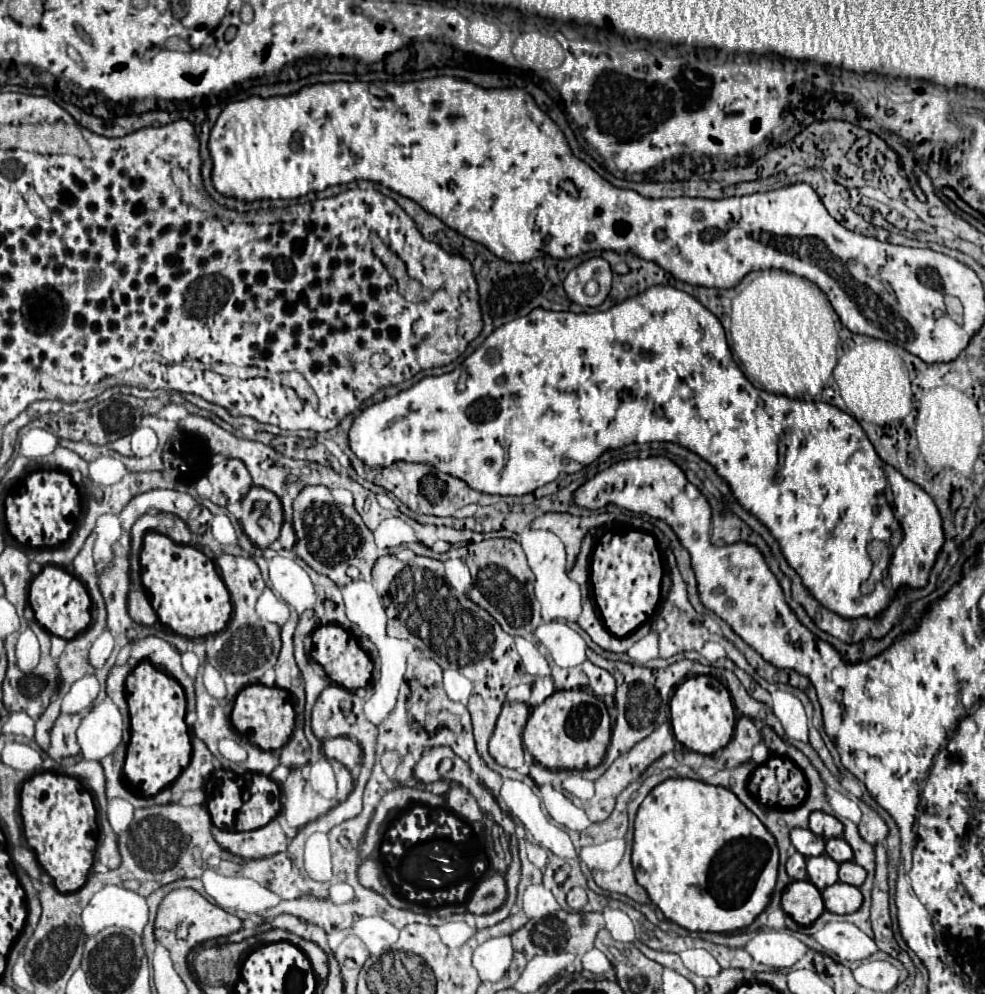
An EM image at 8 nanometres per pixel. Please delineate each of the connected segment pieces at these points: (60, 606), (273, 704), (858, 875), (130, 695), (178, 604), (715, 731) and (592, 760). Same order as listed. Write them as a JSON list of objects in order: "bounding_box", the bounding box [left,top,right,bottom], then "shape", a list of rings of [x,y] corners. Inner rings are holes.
[{"bounding_box":[29,566,91,640],"shape":[[[45,566],[35,580],[31,582],[29,588],[29,604],[35,612],[37,622],[47,628],[51,634],[71,640],[77,634],[81,634],[89,624],[91,624],[91,598],[85,590],[85,586],[81,584],[81,580],[69,572],[65,572],[59,566]]]},{"bounding_box":[231,684,295,750],"shape":[[[253,684],[241,690],[241,694],[235,700],[231,722],[237,728],[241,736],[245,736],[251,744],[263,748],[263,750],[279,750],[287,744],[293,728],[295,728],[295,710],[293,700],[287,690],[281,690],[277,686],[269,688],[263,684]]]},{"bounding_box":[839,862,867,886],"shape":[[[843,862],[839,868],[839,880],[845,884],[853,884],[853,886],[861,886],[867,878],[867,872],[863,866],[855,864],[855,862]]]},{"bounding_box":[123,660,191,796],"shape":[[[143,660],[129,674],[125,696],[131,712],[131,742],[123,770],[127,780],[139,788],[143,796],[153,796],[171,786],[191,760],[191,738],[185,724],[185,692],[175,678],[157,670],[149,660]]]},{"bounding_box":[141,532,233,638],"shape":[[[149,532],[143,540],[141,566],[145,568],[143,584],[151,594],[151,604],[161,624],[190,638],[213,636],[225,630],[233,612],[231,598],[215,562],[209,560],[199,548],[177,544],[159,532]]]},{"bounding_box":[671,676,737,754],"shape":[[[713,676],[687,678],[683,684],[677,686],[671,698],[671,726],[675,738],[693,752],[715,754],[717,750],[721,750],[731,740],[735,722],[737,718],[735,718],[731,694],[727,686]]]},{"bounding_box":[523,690,611,770],"shape":[[[557,690],[543,704],[531,708],[523,730],[523,744],[531,756],[551,770],[583,770],[603,762],[611,740],[611,718],[601,698],[585,690]]]}]

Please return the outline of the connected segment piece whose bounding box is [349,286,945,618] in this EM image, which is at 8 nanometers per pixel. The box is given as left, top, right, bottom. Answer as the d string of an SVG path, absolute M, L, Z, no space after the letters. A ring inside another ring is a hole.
M653 286L653 288L645 290L643 295L637 298L636 304L629 304L629 302L630 299L628 298L627 300L616 304L613 308L609 308L607 312L580 314L575 314L573 312L553 312L553 310L537 308L537 310L531 310L531 312L529 312L527 316L523 316L523 318L515 318L513 322L509 322L509 324L505 324L505 326L499 326L499 328L497 328L497 330L495 330L495 332L493 332L493 334L491 334L491 336L489 336L489 338L487 338L487 340L485 340L485 342L483 342L483 344L481 344L481 346L465 360L465 362L463 362L465 372L467 372L467 378L459 380L459 374L455 376L455 372L449 372L449 374L443 374L443 376L429 376L429 378L423 378L423 380L419 380L417 384L413 384L409 390L399 392L397 396L387 398L387 400L383 400L383 402L379 402L379 404L373 404L373 406L367 408L367 410L363 410L363 412L355 418L355 422L353 422L353 426L351 426L351 432L349 432L349 442L351 442L353 452L355 452L369 468L385 468L385 466L389 466L389 464L393 464L393 462L397 462L397 460L405 460L405 462L429 462L429 464L433 464L437 470L447 472L447 474L453 474L453 476L461 478L463 482L469 482L469 486L473 486L473 490L479 490L479 492L485 492L485 494L499 494L499 496L523 496L523 494L529 494L529 492L533 492L535 488L539 488L539 486L543 486L543 484L553 482L553 480L561 474L561 470L565 470L565 472L577 472L577 470L581 470L583 466L587 466L587 464L591 464L593 460L597 460L605 450L621 448L621 446L627 446L627 444L631 444L631 442L639 442L639 444L645 444L645 442L677 442L677 444L681 444L681 446L685 446L685 448L697 452L701 458L705 458L709 464L715 466L717 474L719 474L723 480L729 482L729 486L731 486L735 498L739 500L739 504L741 504L745 510L749 510L753 516L757 516L757 518L771 530L771 534L777 538L777 542L779 542L779 546L781 546L781 550L783 550L783 556L787 558L789 566L793 566L793 568L797 570L797 574L801 574L805 586L809 586L809 590L813 590L813 596L815 596L819 602L825 602L825 606L829 606L829 610L837 610L837 614L841 614L841 616L845 616L845 618L859 618L859 616L875 618L883 608L889 606L889 600L891 600L891 598L889 598L889 592L883 588L883 584L877 584L877 588L875 588L869 596L863 596L863 594L859 592L859 584L861 584L863 580L867 580L867 578L869 578L869 572L871 572L871 560L869 560L869 556L867 556L867 552L865 552L865 544L867 544L869 540L883 540L883 542L889 546L889 552L891 552L891 534L893 534L895 530L901 530L901 532L903 532L903 538L901 538L901 542L899 542L897 546L893 546L893 552L891 552L891 560L889 560L889 568L887 568L891 584L893 584L895 588L907 586L907 584L909 584L909 586L925 586L925 584L927 584L929 570L933 568L933 562L935 562L935 558L937 558L937 552L941 550L943 540L945 540L945 538L943 538L943 528L941 528L939 510L937 510L937 506L933 504L931 496L929 496L921 486L917 486L915 482L903 478L901 472L897 472L893 466L885 464L885 462L877 456L873 444L869 442L867 434L863 432L863 428L859 426L859 422L857 422L853 416L849 416L847 412L843 412L843 410L839 410L839 408L835 408L835 406L831 406L831 404L827 404L827 402L793 400L793 398L785 398L785 396L777 396L777 394L765 394L763 390L757 390L757 388L743 376L741 368L735 364L735 360L733 360L733 356L731 356L731 352L729 352L729 346L727 346L725 330L723 330L721 322L717 320L717 316L711 314L707 308L703 308L703 304L701 304L699 300L695 300L693 296L683 294L683 292L679 292L679 290L673 290L671 286ZM781 442L785 444L785 456L783 456L783 460L781 460L781 456L779 456L779 444L781 444Z

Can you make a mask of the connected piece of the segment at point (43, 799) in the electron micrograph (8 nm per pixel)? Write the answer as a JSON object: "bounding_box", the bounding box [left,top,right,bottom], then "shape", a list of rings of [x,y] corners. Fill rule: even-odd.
{"bounding_box":[21,772,97,892],"shape":[[[41,772],[29,778],[21,790],[21,816],[25,838],[35,850],[43,870],[53,878],[59,892],[79,890],[93,866],[97,848],[95,804],[89,790],[73,776]]]}

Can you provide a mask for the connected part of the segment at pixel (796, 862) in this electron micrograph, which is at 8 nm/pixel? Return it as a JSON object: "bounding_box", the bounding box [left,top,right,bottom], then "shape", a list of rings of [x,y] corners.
{"bounding_box":[787,852,807,880],"shape":[[[795,852],[789,860],[787,860],[787,874],[793,880],[805,880],[807,878],[807,858],[799,852]]]}

